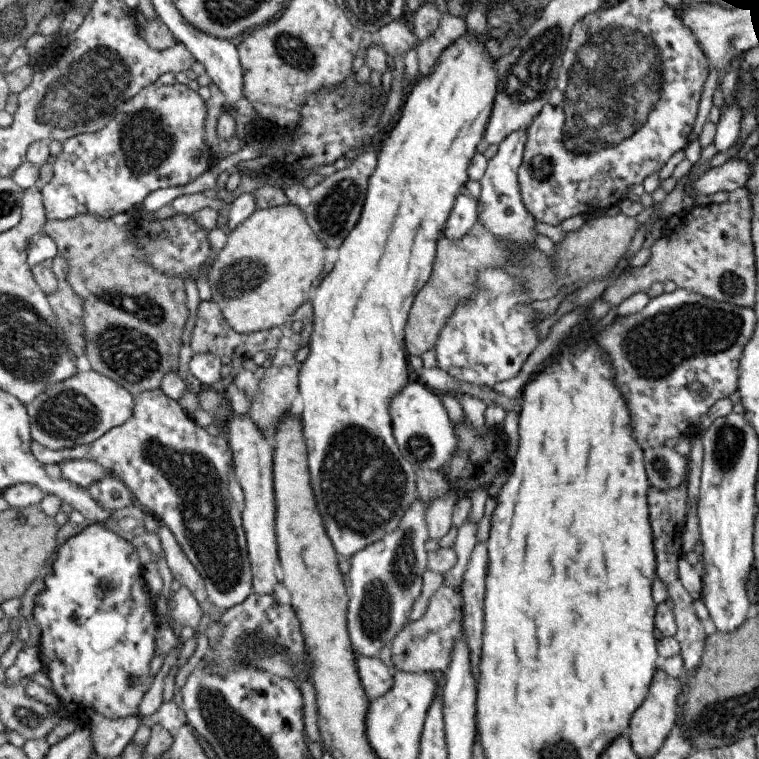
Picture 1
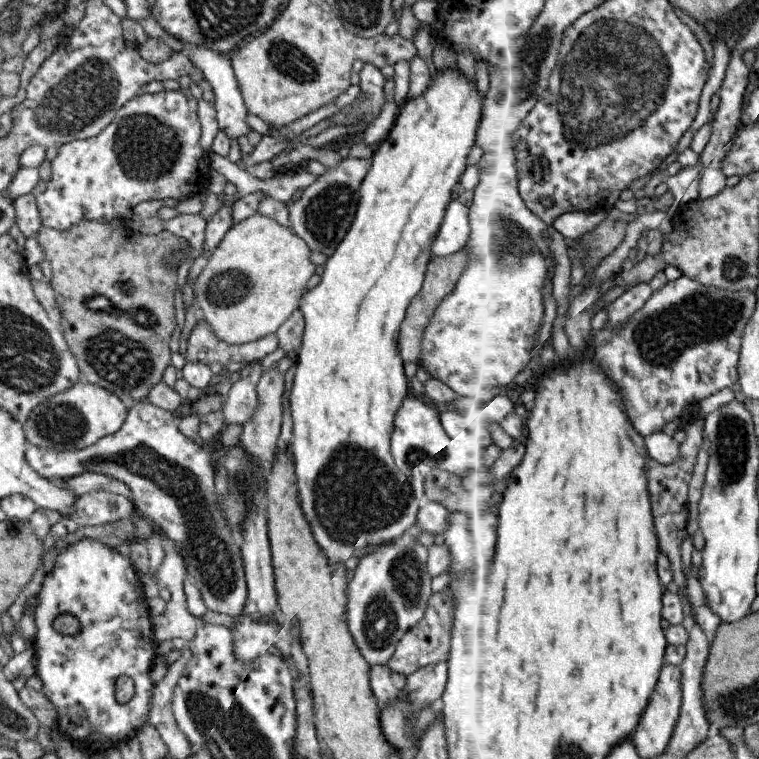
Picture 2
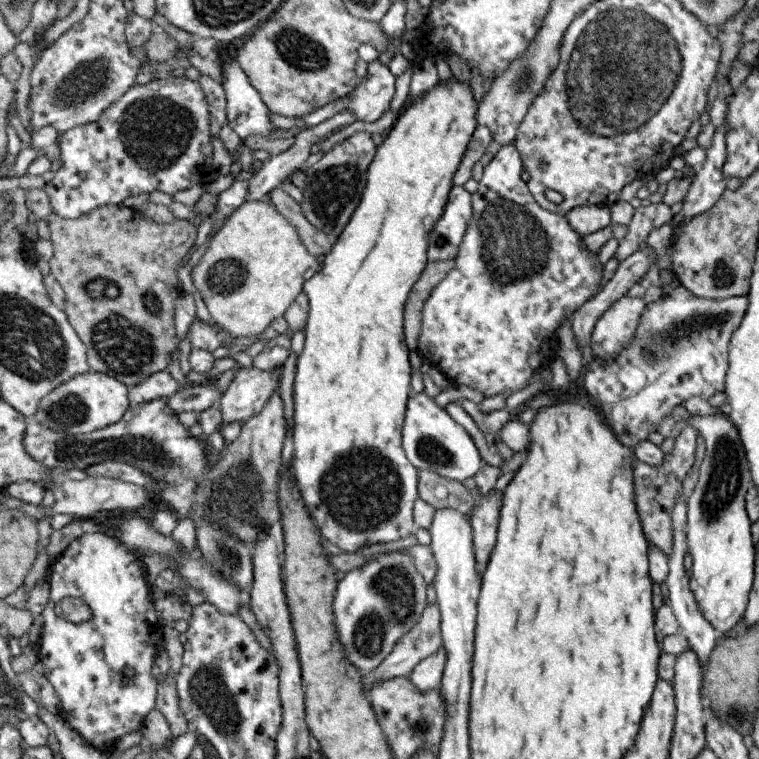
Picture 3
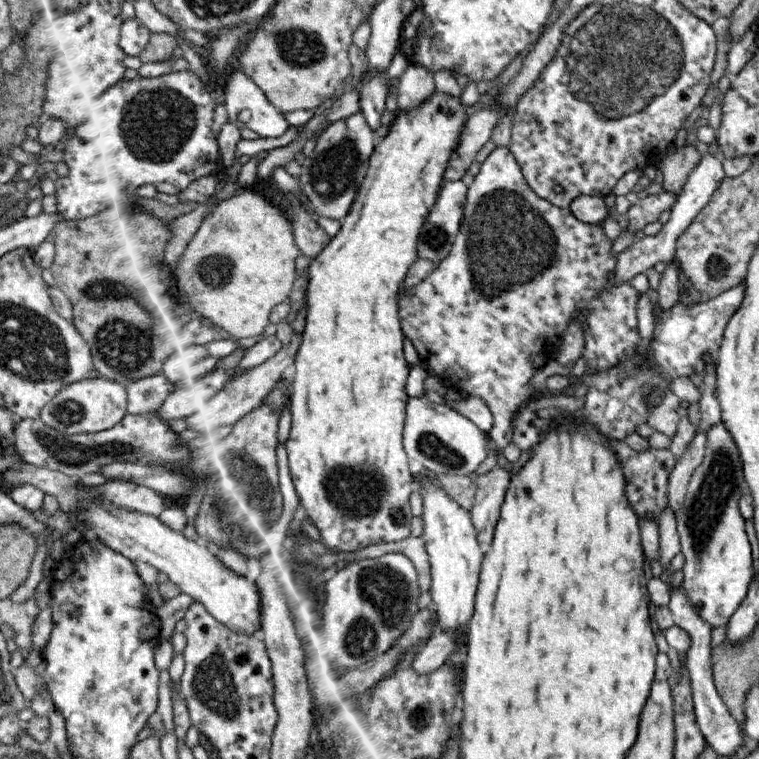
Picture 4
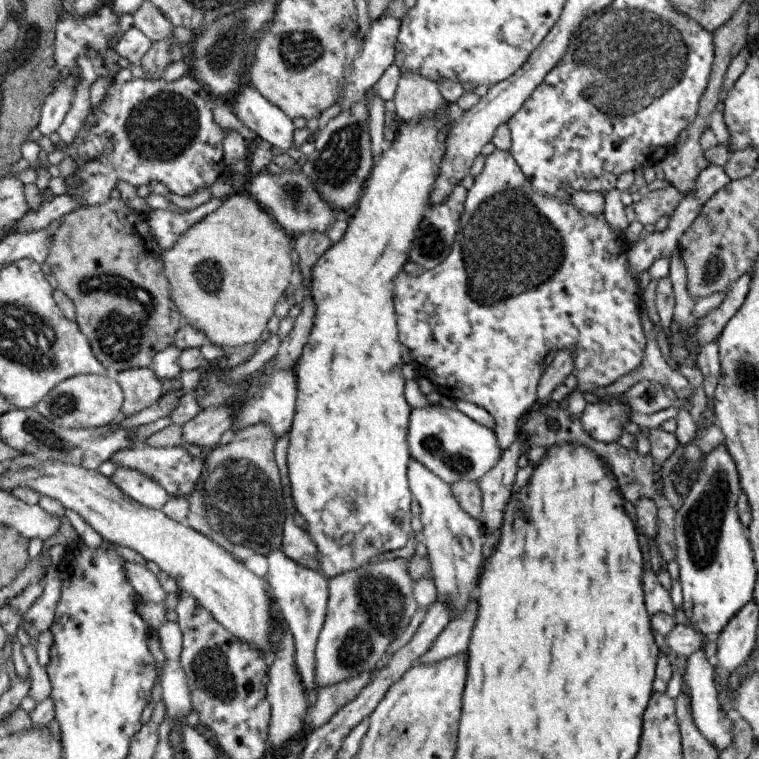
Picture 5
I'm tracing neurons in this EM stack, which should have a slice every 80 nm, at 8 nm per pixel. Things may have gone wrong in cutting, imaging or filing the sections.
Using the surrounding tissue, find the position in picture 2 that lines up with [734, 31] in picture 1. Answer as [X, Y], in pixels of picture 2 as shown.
[728, 33]

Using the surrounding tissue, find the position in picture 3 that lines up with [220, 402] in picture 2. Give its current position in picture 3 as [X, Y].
[226, 391]

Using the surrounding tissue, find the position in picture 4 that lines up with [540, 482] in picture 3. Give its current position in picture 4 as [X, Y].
[538, 477]

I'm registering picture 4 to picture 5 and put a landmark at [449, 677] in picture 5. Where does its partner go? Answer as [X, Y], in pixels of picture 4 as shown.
[447, 672]

